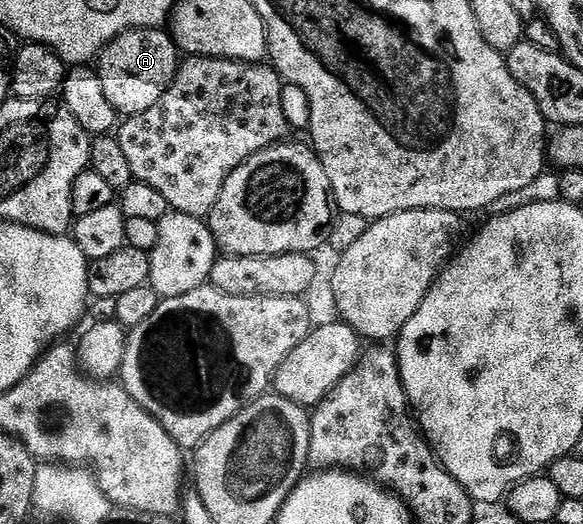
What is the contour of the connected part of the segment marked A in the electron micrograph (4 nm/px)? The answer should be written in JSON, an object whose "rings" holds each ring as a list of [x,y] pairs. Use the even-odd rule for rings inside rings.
{"rings":[[[164,28],[160,29],[129,29],[101,52],[99,72],[103,91],[107,91],[107,99],[111,107],[121,115],[132,115],[147,111],[147,107],[155,107],[159,99],[169,90],[169,85],[175,79],[179,68],[179,50],[172,36]]]}

